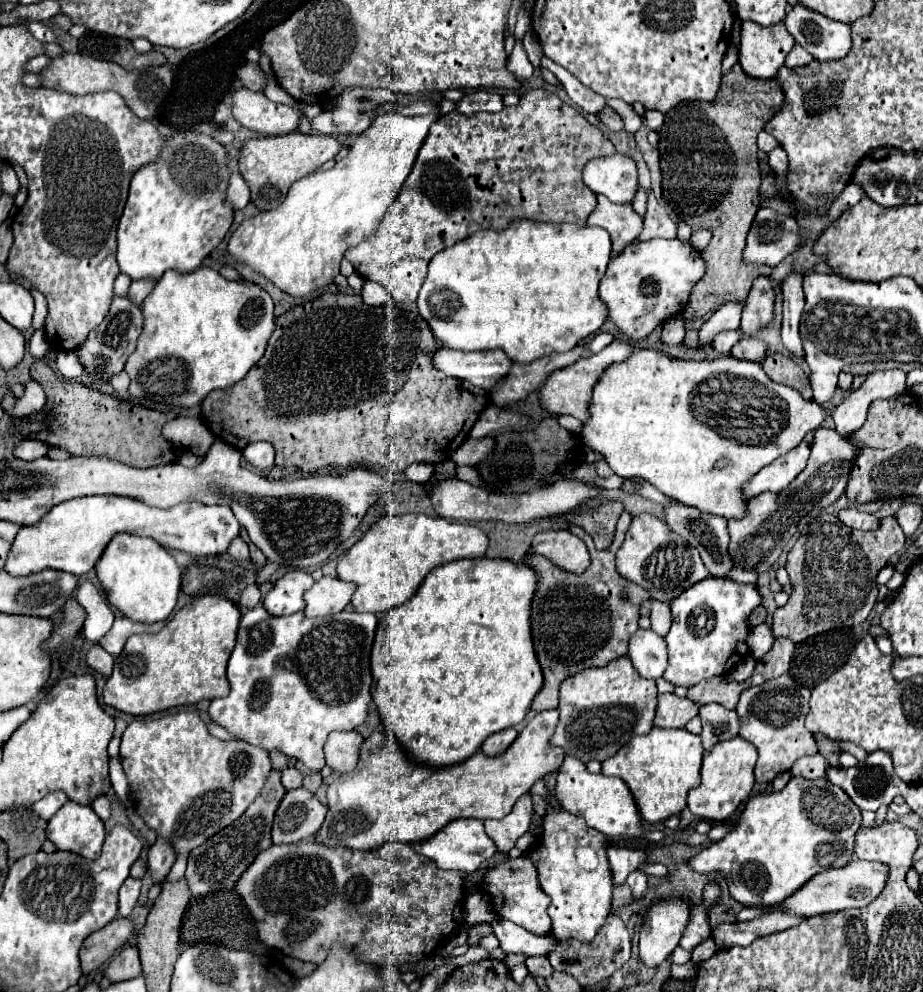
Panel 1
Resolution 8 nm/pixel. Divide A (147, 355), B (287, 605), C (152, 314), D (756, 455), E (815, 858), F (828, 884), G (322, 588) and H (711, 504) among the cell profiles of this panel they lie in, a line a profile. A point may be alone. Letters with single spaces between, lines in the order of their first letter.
A C
B
D H
E
F
G

